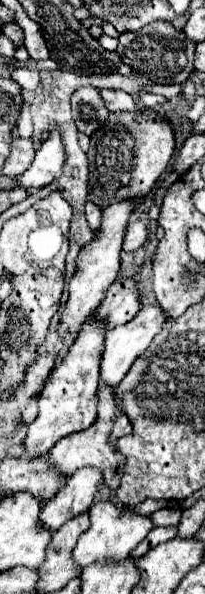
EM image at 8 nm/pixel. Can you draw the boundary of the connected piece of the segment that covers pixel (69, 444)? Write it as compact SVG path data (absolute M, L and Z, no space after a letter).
M101 385L99 387L99 413L97 413L97 419L95 423L81 431L81 433L73 433L65 439L61 439L51 451L49 451L49 459L51 463L59 465L61 473L63 475L71 475L75 473L77 469L81 467L99 467L103 471L103 479L105 479L105 485L109 485L111 489L117 489L119 487L119 481L121 481L121 473L125 469L125 457L117 451L115 445L111 445L109 441L109 435L113 433L113 427L115 427L115 419L117 419L117 405L115 405L115 387L109 387L109 385Z

